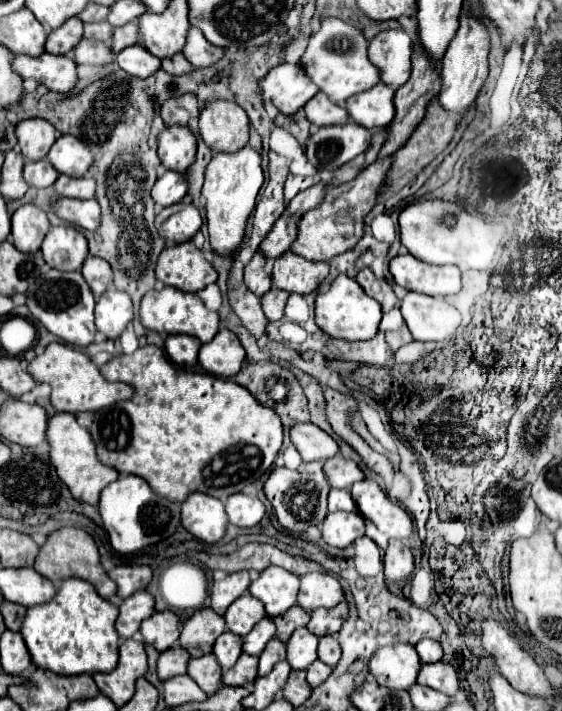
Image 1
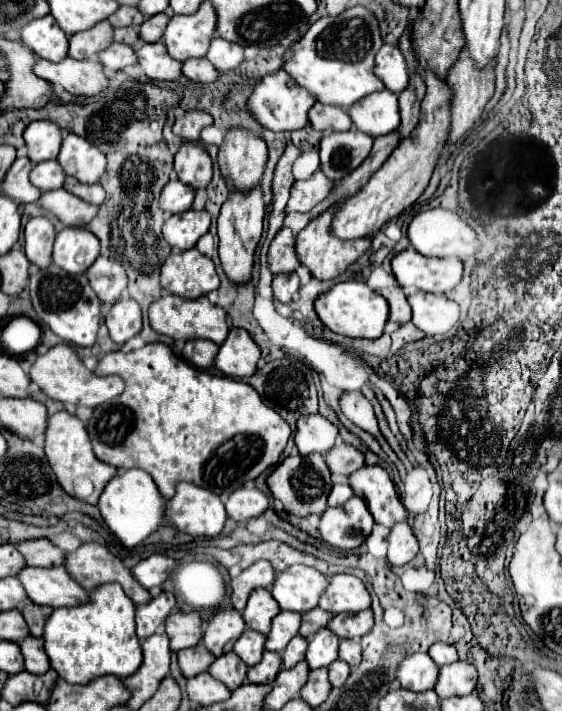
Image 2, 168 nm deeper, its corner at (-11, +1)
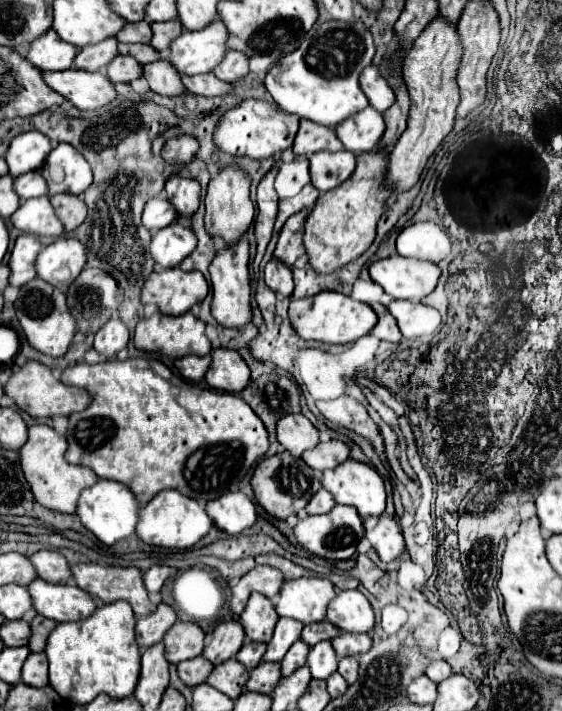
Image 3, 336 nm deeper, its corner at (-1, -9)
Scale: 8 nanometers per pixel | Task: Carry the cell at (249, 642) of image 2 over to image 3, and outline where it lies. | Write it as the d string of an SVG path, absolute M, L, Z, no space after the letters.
M247 641L247 643L243 643L243 647L241 647L239 653L235 655L235 659L251 671L253 667L257 667L257 665L261 663L261 657L263 657L263 653L265 653L265 647L267 647L265 643Z

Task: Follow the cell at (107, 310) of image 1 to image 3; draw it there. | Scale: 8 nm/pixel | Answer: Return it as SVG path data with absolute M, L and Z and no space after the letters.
M113 317L109 319L97 333L95 333L95 343L93 347L103 355L103 357L113 357L115 353L119 353L129 341L129 329L127 325Z

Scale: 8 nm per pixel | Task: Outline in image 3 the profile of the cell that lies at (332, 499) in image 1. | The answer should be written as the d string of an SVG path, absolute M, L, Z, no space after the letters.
M319 489L317 495L313 495L313 499L309 501L307 513L309 513L309 515L323 515L323 513L331 511L333 505L335 505L333 495L331 495L327 489Z

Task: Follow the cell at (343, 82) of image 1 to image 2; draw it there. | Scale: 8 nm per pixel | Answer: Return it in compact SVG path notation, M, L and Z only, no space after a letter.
M351 7L337 17L321 17L315 21L309 31L283 53L283 69L299 87L315 95L317 101L349 109L365 95L385 89L373 73L373 61L381 45L383 39L375 15L365 7Z

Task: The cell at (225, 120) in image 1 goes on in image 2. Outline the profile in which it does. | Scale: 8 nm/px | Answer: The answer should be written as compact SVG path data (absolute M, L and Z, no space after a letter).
M229 129L219 147L219 169L225 183L241 193L249 193L265 171L267 145L261 137L243 129Z

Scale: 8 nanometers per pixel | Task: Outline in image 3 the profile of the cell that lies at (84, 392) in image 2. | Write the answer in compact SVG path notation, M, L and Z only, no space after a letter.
M27 361L17 373L11 375L11 379L5 385L5 393L17 401L17 407L21 411L27 411L33 417L53 417L53 415L73 415L77 411L87 409L93 403L93 395L81 387L69 387L63 381L55 379L53 371L39 363L39 361Z

